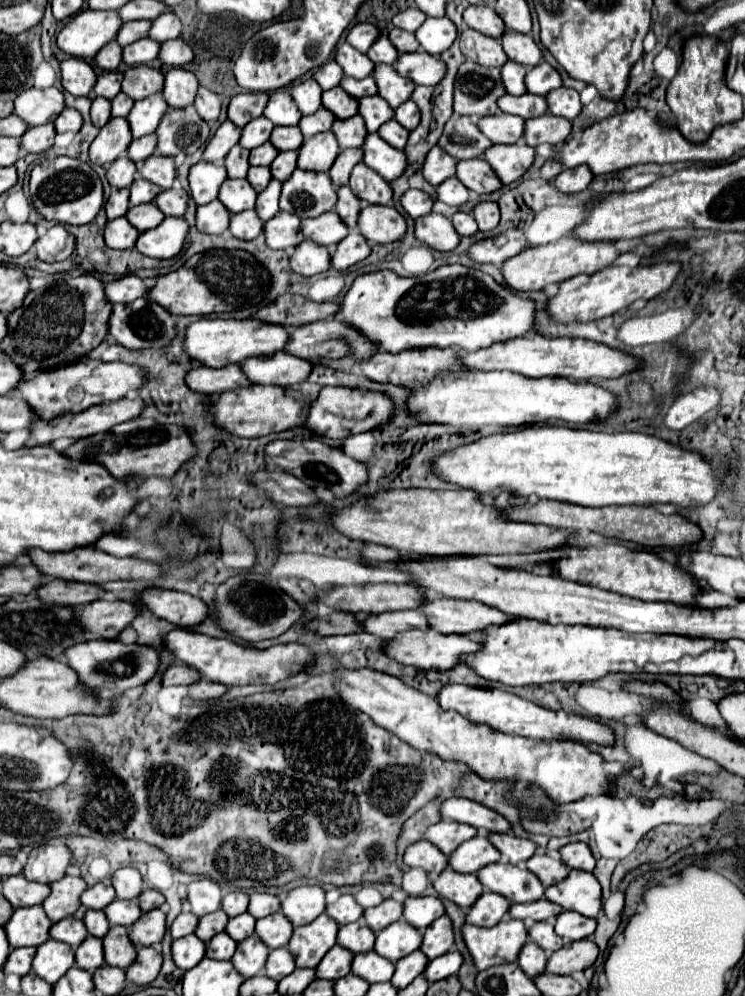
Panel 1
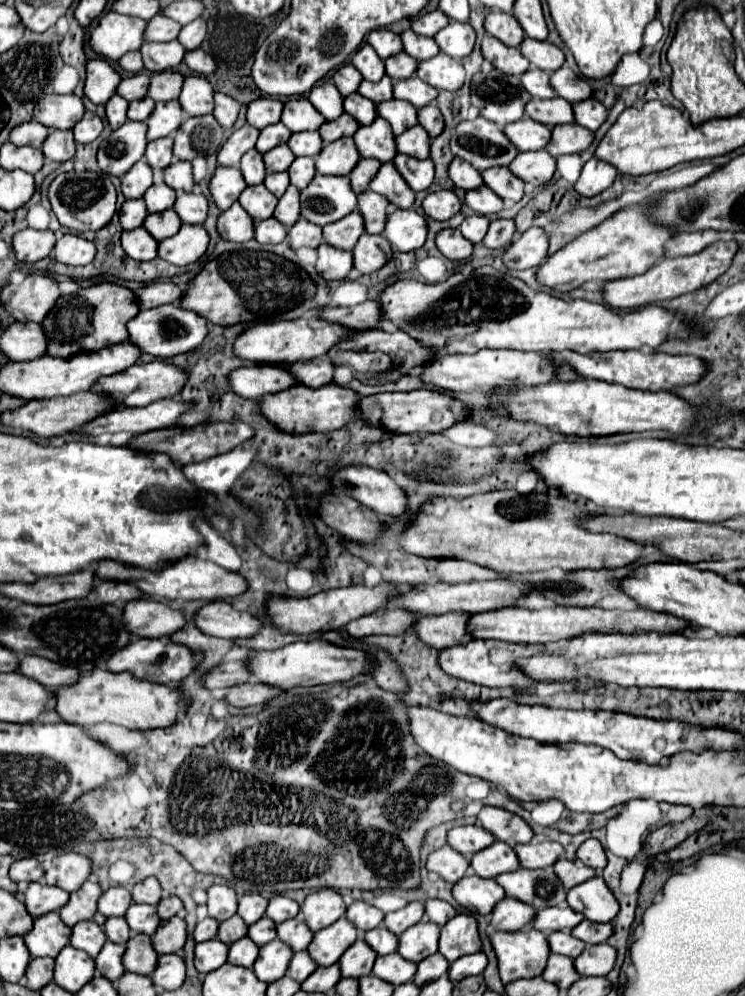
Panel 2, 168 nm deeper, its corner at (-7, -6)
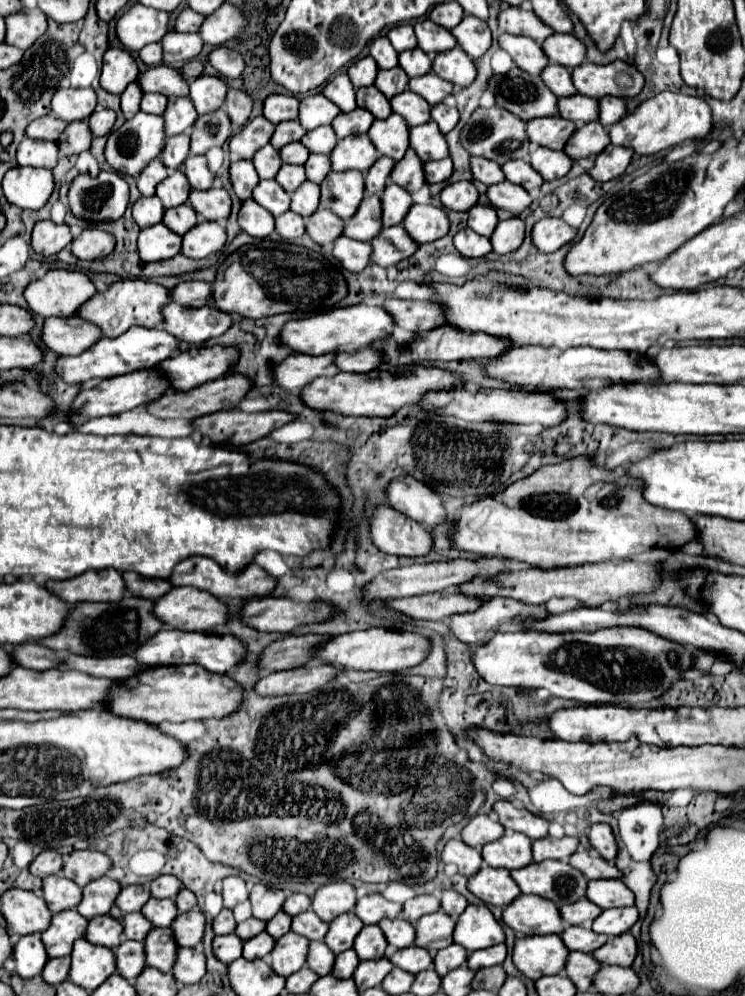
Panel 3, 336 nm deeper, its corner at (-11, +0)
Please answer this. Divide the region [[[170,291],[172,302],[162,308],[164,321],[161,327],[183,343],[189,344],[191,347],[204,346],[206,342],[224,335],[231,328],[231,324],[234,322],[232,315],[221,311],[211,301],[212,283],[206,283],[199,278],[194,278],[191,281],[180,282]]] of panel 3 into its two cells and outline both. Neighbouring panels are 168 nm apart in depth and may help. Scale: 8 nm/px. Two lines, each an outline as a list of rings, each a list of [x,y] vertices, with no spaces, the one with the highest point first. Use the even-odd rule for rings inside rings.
[[[199,278],[180,282],[170,291],[172,302],[185,308],[198,309],[212,300],[212,283],[203,282]]]
[[[212,301],[198,309],[169,302],[162,308],[162,315],[162,329],[191,347],[204,346],[206,342],[224,335],[234,322],[232,315],[221,311]]]

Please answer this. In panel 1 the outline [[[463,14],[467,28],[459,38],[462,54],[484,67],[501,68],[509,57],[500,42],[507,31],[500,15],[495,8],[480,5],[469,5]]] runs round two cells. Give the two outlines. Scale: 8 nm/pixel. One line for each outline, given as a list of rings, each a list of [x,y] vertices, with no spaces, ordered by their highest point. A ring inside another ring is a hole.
[[[469,5],[463,14],[463,21],[467,28],[481,31],[488,37],[500,41],[504,32],[507,31],[504,21],[493,7]]]
[[[466,28],[459,38],[459,46],[466,59],[484,67],[501,68],[509,61],[499,40],[484,35],[481,31]]]

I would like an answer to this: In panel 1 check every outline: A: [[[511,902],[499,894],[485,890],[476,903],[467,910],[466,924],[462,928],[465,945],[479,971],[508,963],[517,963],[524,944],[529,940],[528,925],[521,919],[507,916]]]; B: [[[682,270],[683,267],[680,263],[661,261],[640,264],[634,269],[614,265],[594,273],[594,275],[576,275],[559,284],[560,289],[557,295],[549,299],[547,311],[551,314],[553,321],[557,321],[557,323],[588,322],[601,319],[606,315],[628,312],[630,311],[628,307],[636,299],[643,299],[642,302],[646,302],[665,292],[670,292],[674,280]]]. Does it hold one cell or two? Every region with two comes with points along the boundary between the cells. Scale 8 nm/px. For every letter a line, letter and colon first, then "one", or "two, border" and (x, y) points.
A: two, border (506, 916), (489, 927), (470, 923), (466, 924)
B: one

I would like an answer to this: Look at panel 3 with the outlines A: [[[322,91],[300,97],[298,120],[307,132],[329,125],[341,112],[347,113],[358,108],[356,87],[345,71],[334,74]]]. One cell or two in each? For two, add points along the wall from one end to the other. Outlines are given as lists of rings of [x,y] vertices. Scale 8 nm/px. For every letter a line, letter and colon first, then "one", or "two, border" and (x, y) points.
A: two, border (322, 94), (332, 100), (341, 111)

